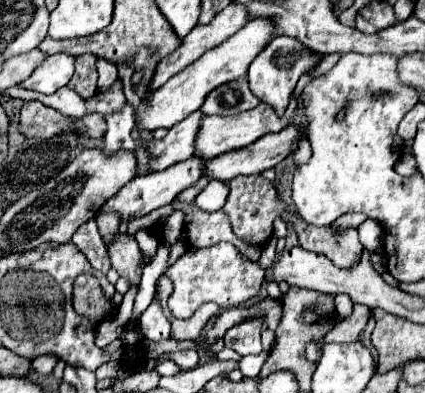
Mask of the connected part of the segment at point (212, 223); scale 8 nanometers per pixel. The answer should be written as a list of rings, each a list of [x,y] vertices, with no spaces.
[[[174,202],[176,210],[184,210],[186,220],[184,220],[184,232],[186,232],[186,242],[192,248],[206,248],[210,244],[218,242],[230,242],[238,248],[238,252],[248,258],[248,260],[258,260],[260,258],[260,248],[254,248],[250,244],[244,244],[238,240],[230,228],[228,216],[218,210],[218,212],[202,212],[194,208],[194,204],[178,204]]]

